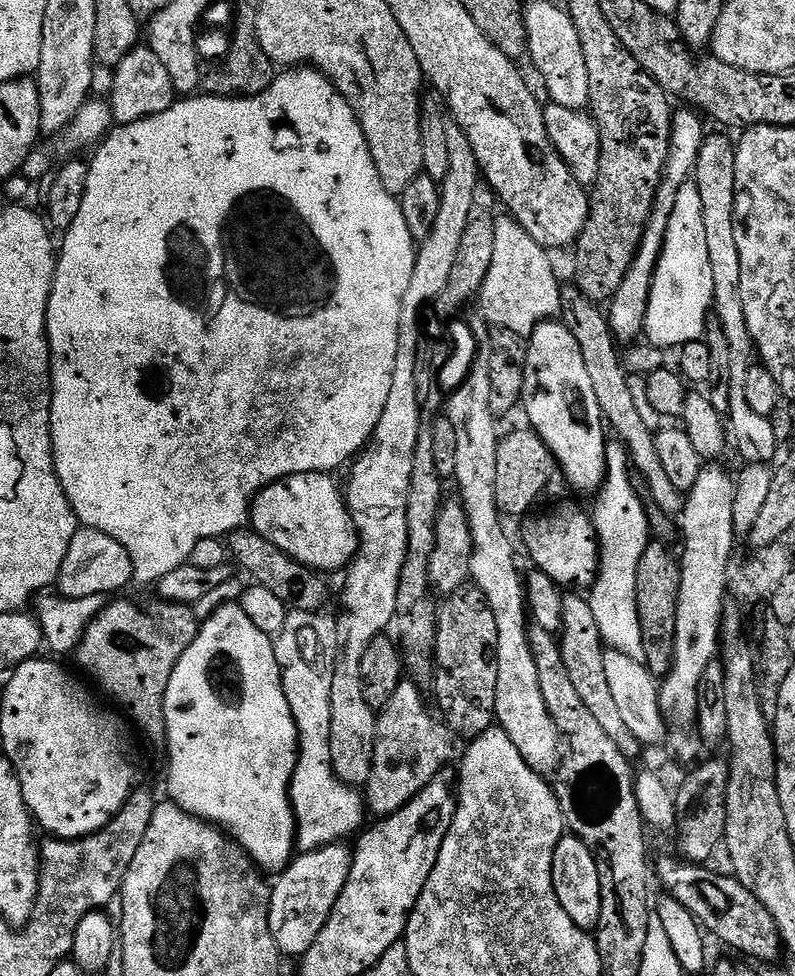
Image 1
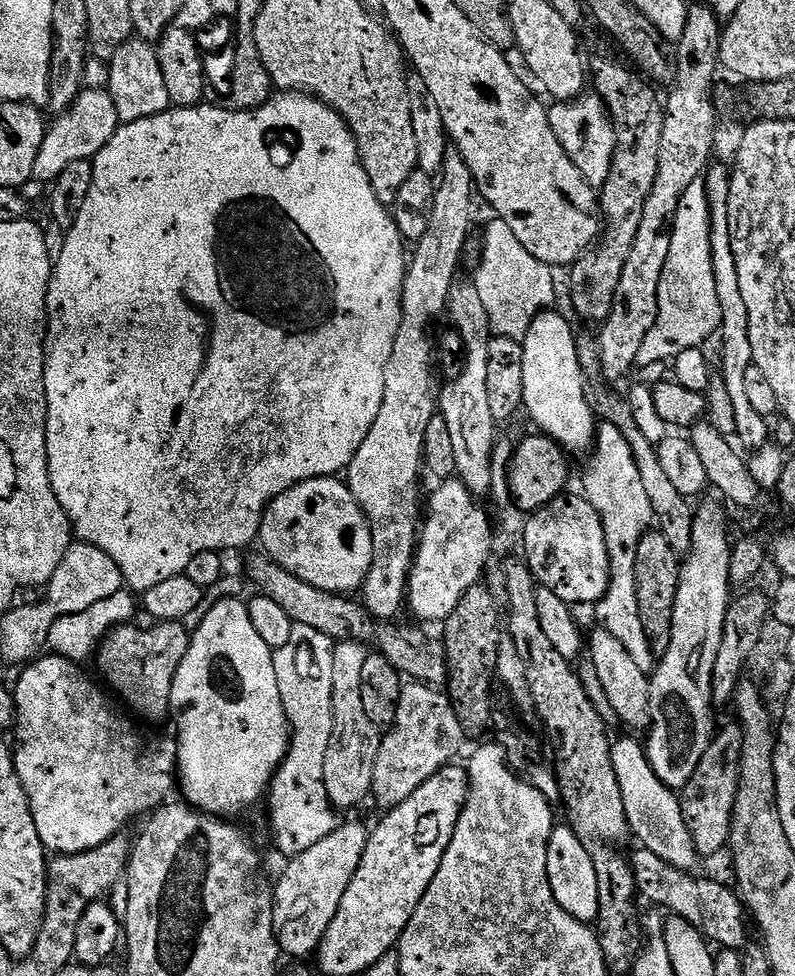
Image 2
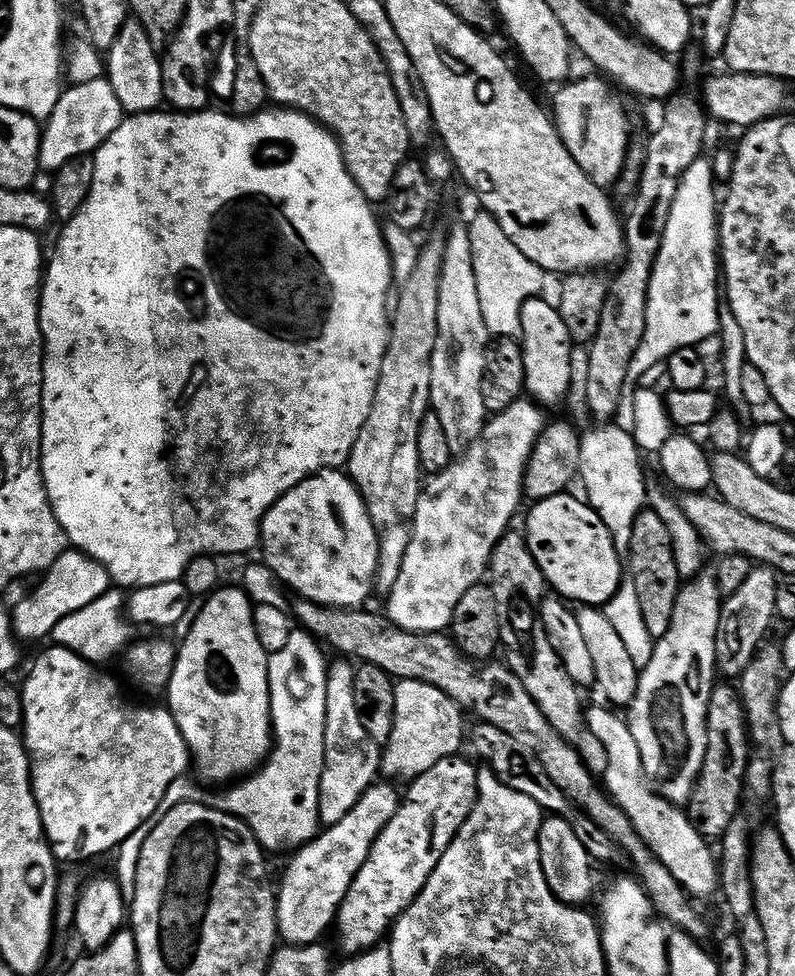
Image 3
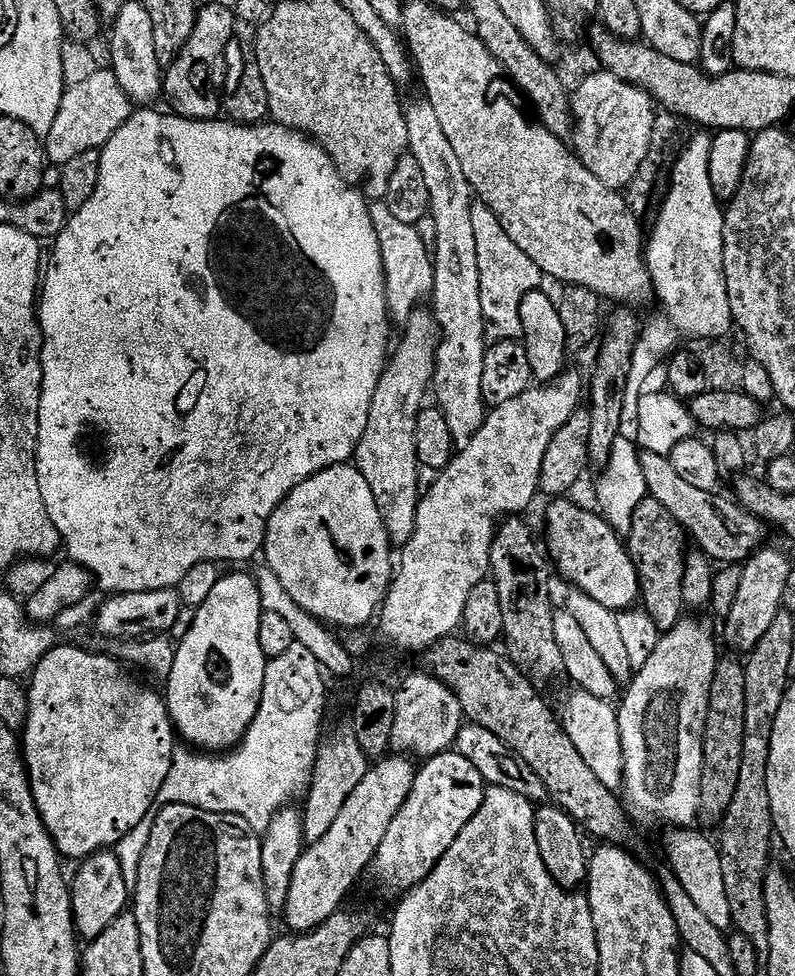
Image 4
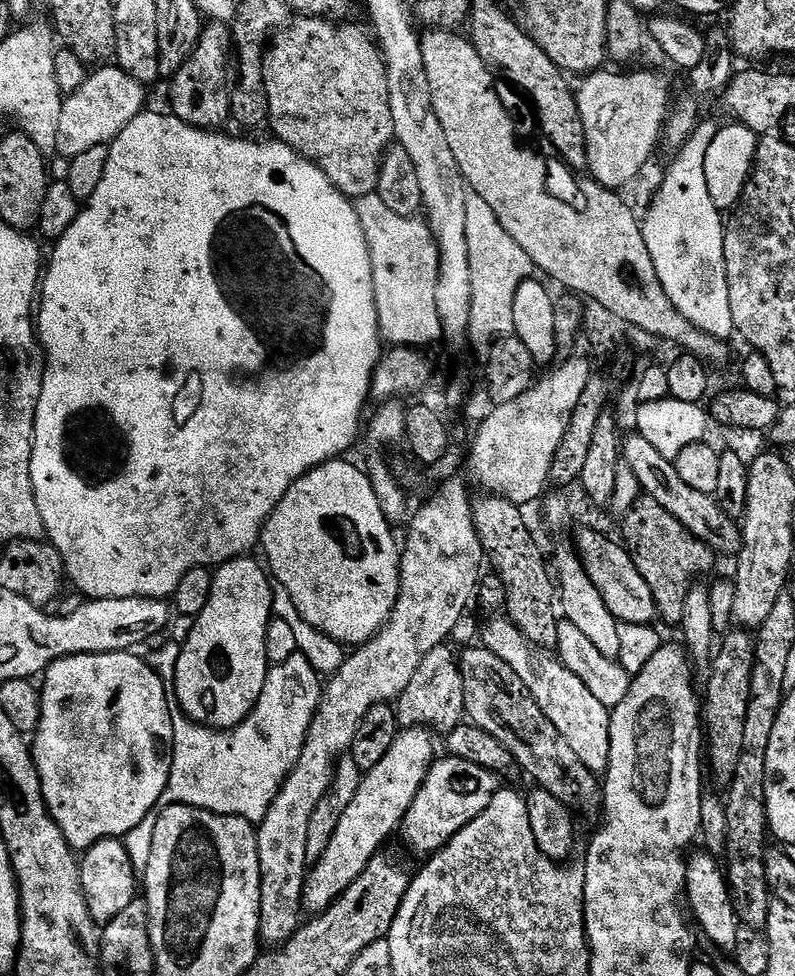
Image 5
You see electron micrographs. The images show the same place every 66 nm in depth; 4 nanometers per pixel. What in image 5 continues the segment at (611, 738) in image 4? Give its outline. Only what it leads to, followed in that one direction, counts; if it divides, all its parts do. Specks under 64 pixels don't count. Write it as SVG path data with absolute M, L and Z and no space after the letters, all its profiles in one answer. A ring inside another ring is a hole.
M500 618L489 619L492 621L480 632L481 638L484 639L481 640L483 647L491 650L498 658L502 658L502 662L506 662L506 666L510 666L510 670L514 670L514 674L518 674L522 682L526 682L526 690L530 690L534 702L538 702L542 714L546 714L546 718L554 722L554 730L558 730L558 734L566 738L570 750L578 754L580 761L592 772L607 773L610 709L602 706L602 702L598 702L598 698L594 698L594 694L586 690L586 685L574 674L570 674L570 670L566 670L563 662L549 649L537 648L535 644L529 642L512 625L511 620L496 619Z

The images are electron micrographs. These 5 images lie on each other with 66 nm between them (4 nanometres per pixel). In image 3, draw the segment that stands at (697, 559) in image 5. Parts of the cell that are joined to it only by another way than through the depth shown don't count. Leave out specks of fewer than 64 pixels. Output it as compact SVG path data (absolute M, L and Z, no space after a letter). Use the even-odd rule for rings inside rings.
M651 510L641 512L634 524L634 538L626 556L626 564L630 569L634 590L638 590L638 606L642 606L642 620L646 622L652 639L660 640L666 630L670 630L670 618L674 618L674 606L678 602L682 581L678 566L674 562L670 530L666 530L666 522L662 522L662 518Z

